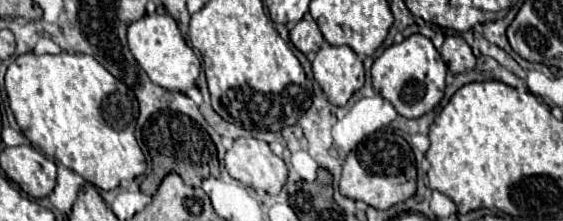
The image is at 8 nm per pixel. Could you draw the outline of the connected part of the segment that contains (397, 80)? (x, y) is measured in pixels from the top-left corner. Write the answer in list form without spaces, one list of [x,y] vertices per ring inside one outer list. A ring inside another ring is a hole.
[[[413,34],[401,44],[387,48],[371,68],[375,92],[383,94],[383,98],[387,98],[405,118],[421,118],[441,102],[445,92],[445,74],[447,66],[441,60],[439,52],[431,44],[431,40],[421,34]]]

